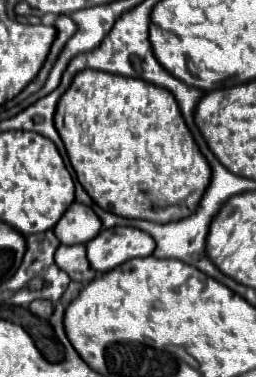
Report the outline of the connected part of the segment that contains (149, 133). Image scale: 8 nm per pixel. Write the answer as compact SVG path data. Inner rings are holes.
M93 69L79 71L59 99L53 121L79 183L89 197L109 213L155 223L179 221L179 217L187 217L187 213L195 209L199 197L203 197L203 189L207 189L207 181L211 181L211 167L183 123L175 97L147 81Z

